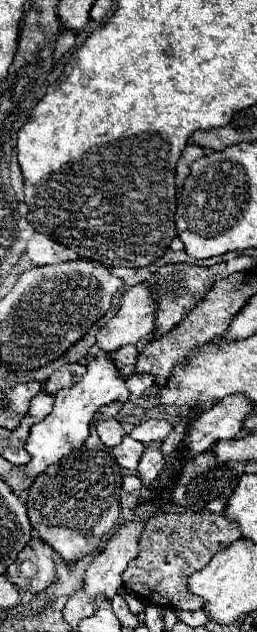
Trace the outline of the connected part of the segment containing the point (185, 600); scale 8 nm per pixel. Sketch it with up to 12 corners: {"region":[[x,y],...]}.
{"region":[[225,512],[155,514],[123,572],[147,604],[199,610],[187,580],[241,538]]}

